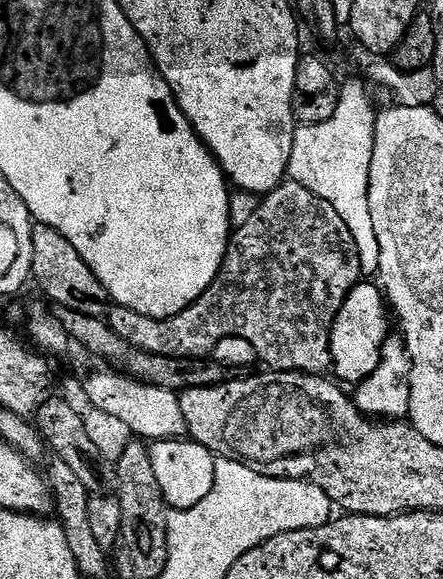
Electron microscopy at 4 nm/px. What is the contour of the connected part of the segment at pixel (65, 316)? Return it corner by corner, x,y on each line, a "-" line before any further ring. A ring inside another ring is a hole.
58,308
56,312
58,325
69,334
75,345
83,344
98,360
103,360
103,365
109,366
115,372
138,381
143,386
163,388
169,392
183,393
187,388
211,388
226,384
230,380
239,379
240,372
237,368
220,366
212,358
168,358
164,354
148,354
148,350
140,350
140,346
131,346
124,342
116,330
107,324
100,316
80,314
76,310

